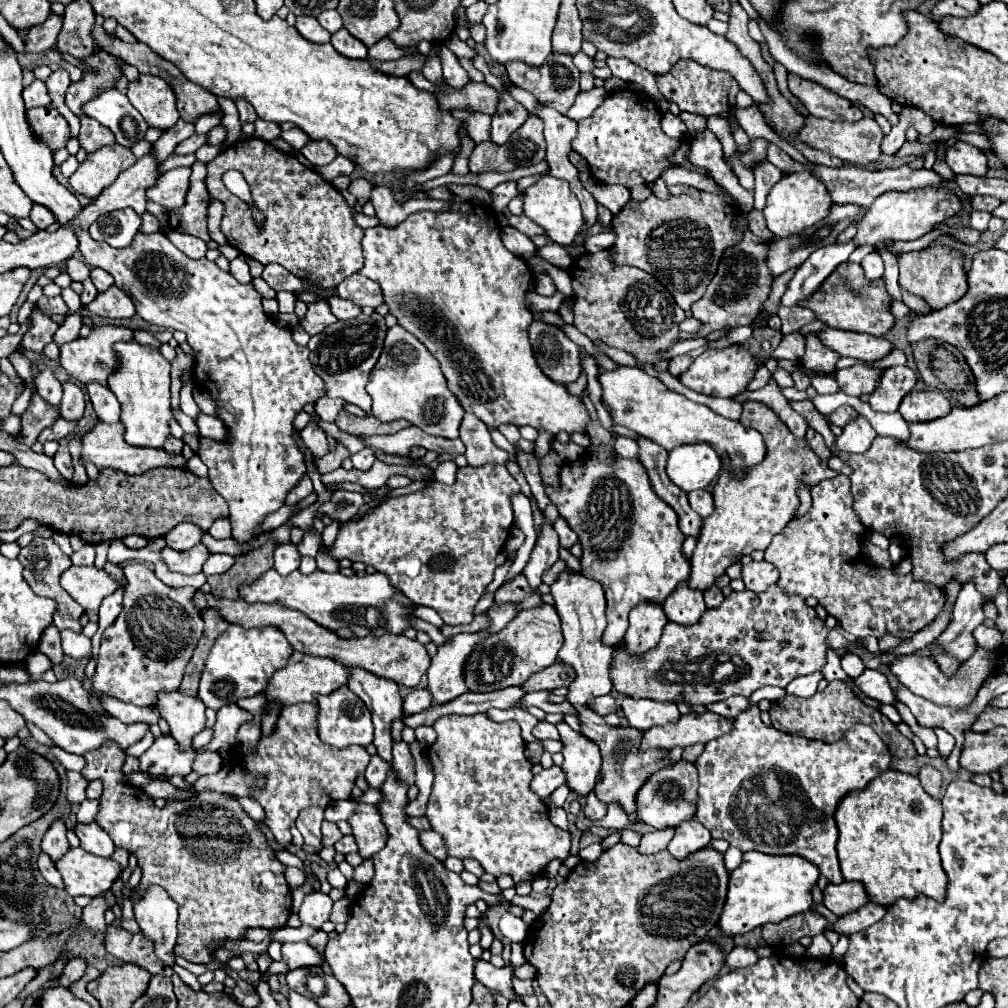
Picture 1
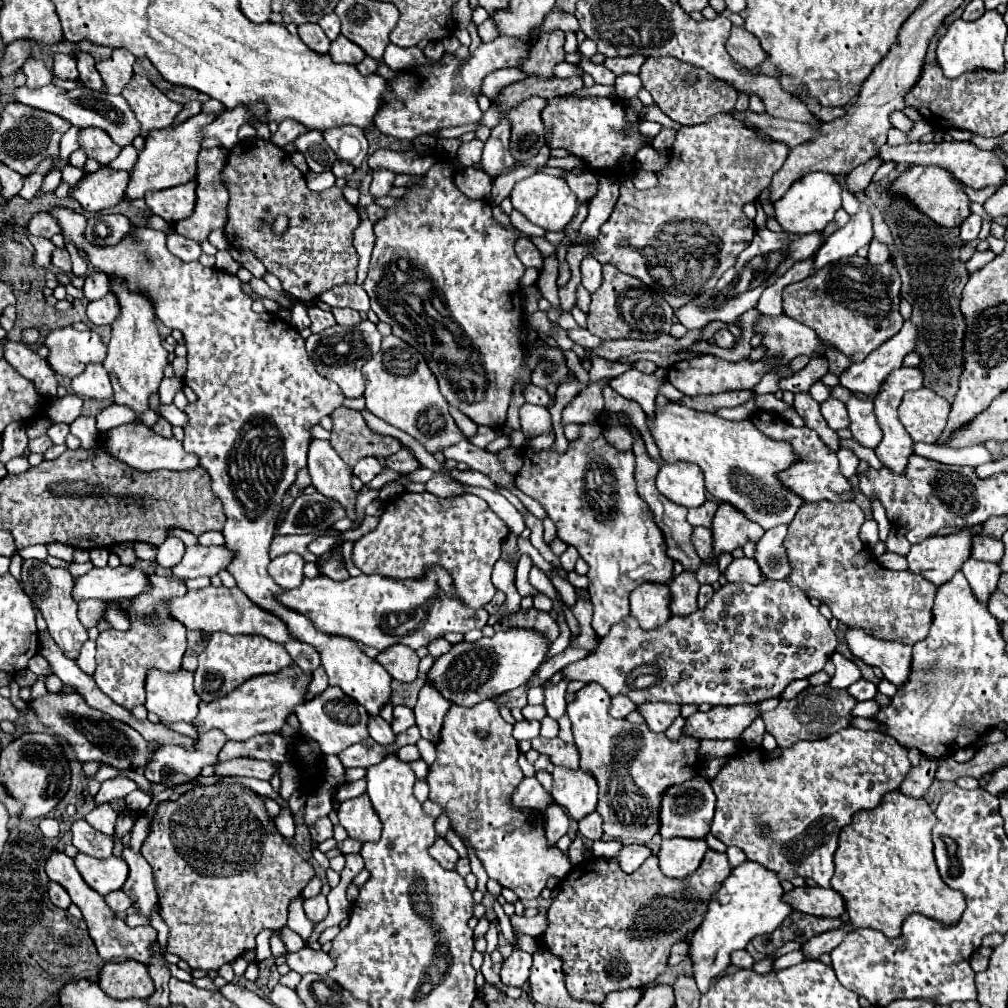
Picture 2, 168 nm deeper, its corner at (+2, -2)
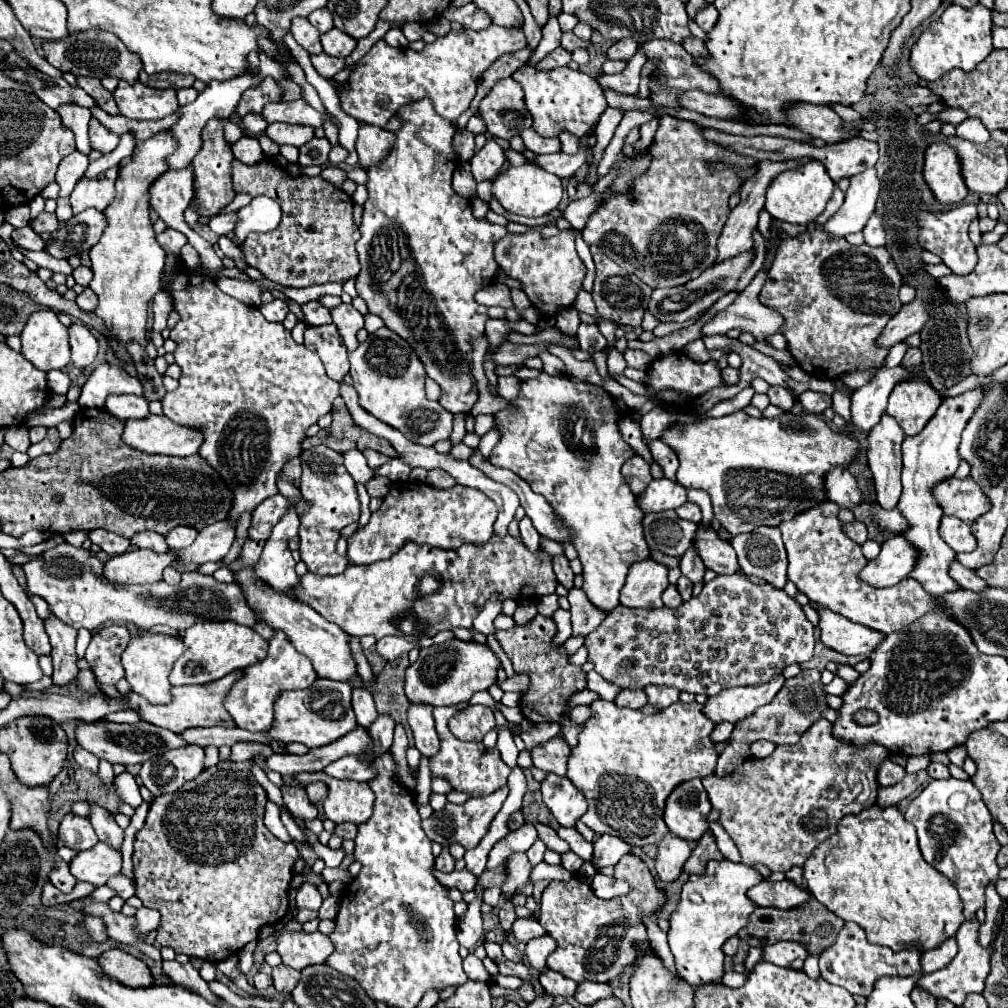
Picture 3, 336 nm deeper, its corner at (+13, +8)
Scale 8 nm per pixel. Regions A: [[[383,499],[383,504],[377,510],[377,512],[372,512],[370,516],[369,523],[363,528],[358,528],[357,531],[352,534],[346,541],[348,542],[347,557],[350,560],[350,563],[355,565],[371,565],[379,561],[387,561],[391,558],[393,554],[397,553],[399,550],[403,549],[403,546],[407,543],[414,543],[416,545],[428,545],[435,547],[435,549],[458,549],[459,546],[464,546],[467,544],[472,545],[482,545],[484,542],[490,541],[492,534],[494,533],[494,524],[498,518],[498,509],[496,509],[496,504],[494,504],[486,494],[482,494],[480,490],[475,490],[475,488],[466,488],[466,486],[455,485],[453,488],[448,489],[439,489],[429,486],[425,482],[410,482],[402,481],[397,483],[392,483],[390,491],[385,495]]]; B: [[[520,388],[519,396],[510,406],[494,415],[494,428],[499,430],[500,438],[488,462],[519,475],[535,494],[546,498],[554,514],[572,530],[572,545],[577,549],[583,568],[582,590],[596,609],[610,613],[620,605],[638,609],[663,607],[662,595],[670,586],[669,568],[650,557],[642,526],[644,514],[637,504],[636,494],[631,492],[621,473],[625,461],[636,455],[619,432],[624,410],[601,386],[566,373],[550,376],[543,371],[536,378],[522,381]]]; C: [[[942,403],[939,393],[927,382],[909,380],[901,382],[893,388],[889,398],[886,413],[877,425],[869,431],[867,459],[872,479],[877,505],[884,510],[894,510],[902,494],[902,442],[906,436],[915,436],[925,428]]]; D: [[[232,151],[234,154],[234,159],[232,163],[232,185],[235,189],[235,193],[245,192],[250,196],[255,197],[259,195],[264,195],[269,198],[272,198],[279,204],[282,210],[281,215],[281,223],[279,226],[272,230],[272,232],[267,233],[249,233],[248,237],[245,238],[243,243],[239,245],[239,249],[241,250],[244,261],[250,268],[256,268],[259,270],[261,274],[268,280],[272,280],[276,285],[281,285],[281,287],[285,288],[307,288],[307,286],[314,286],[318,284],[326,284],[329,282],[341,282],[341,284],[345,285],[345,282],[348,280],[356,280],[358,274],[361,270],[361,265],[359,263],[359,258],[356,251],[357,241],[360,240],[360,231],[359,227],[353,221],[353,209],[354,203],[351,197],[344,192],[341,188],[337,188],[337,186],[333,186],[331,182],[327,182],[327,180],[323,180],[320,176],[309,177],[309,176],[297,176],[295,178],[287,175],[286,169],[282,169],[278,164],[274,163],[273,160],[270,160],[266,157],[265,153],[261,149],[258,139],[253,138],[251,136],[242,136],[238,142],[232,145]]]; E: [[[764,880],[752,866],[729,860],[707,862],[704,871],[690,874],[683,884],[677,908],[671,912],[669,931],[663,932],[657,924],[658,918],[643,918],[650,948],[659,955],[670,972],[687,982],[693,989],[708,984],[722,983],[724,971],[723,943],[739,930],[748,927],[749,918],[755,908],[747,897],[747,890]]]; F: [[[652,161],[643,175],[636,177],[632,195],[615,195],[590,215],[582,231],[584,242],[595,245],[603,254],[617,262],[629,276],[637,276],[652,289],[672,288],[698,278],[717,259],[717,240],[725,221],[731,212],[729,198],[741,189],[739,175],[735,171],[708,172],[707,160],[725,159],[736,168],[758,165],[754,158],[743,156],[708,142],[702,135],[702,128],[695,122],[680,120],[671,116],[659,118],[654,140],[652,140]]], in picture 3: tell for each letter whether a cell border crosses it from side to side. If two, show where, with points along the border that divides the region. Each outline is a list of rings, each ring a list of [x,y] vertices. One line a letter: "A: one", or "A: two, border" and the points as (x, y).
A: one
B: two, border (650, 557), (636, 561), (628, 569), (624, 584), (619, 591), (620, 604)
C: two, border (885, 413), (895, 420), (906, 435)
D: two, border (267, 158), (251, 165), (234, 159)
E: two, border (668, 933), (667, 944), (673, 958), (673, 966), (676, 973)
F: one

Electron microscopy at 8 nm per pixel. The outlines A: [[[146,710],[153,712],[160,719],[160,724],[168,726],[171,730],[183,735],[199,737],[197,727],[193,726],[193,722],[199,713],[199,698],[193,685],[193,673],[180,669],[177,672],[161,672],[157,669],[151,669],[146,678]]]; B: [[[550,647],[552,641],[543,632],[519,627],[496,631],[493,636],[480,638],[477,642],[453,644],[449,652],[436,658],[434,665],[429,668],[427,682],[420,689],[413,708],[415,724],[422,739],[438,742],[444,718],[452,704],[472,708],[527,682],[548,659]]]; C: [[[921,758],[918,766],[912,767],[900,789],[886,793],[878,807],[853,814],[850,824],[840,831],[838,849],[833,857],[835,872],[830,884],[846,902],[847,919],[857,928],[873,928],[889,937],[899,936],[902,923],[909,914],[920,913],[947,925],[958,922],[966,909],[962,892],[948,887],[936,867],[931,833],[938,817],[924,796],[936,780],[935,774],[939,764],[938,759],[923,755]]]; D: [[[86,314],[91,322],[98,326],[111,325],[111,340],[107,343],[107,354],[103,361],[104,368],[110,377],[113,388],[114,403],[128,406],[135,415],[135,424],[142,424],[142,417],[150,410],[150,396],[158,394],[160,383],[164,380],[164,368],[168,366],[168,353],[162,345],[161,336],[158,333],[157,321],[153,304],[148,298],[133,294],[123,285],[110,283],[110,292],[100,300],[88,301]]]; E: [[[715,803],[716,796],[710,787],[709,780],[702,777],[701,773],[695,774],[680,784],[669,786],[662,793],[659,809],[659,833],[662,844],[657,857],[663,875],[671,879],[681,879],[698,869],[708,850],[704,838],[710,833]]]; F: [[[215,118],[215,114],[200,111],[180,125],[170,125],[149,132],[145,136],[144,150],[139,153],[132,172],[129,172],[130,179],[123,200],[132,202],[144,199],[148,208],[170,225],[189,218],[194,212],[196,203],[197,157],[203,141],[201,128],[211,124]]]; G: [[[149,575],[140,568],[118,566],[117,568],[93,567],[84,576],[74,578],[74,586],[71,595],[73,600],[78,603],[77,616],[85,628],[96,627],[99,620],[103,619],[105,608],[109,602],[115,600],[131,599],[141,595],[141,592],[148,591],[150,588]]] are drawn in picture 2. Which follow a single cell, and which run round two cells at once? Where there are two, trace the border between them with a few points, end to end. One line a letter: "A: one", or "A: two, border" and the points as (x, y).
A: two, border (160, 720), (162, 719), (169, 723), (172, 721), (185, 721), (192, 724)
B: two, border (427, 679), (440, 692), (452, 703)
C: two, border (898, 789), (906, 795), (923, 797)
D: two, border (111, 290), (118, 300), (120, 311), (120, 314), (111, 324)
E: two, border (703, 838), (675, 836), (662, 839)
F: two, border (194, 179), (192, 178), (178, 185), (163, 189), (149, 190), (143, 198)
G: two, border (109, 601), (103, 599), (84, 599), (78, 603)

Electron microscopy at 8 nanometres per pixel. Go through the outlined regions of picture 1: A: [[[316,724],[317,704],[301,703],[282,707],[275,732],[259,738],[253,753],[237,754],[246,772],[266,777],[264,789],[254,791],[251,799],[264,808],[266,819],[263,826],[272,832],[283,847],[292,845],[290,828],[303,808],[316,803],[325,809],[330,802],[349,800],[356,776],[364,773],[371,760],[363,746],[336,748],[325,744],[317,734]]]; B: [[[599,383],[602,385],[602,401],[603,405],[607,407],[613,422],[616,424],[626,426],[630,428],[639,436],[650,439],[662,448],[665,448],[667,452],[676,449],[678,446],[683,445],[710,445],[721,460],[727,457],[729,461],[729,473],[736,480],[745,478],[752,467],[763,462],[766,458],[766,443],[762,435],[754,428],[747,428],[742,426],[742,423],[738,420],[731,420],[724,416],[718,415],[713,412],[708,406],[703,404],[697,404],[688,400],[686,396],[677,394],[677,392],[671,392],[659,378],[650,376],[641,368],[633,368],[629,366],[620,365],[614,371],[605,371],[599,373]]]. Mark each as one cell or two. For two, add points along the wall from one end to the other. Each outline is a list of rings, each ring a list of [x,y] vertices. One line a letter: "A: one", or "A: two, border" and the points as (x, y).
A: one
B: one

